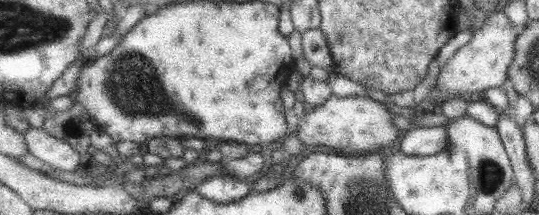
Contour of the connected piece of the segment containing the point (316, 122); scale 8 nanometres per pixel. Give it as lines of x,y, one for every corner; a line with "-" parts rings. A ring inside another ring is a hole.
331,95
318,107
306,108
298,121
297,137
303,147
318,145
343,152
373,152
379,148
389,148
399,136
399,130
391,123
394,110
367,95
343,98

